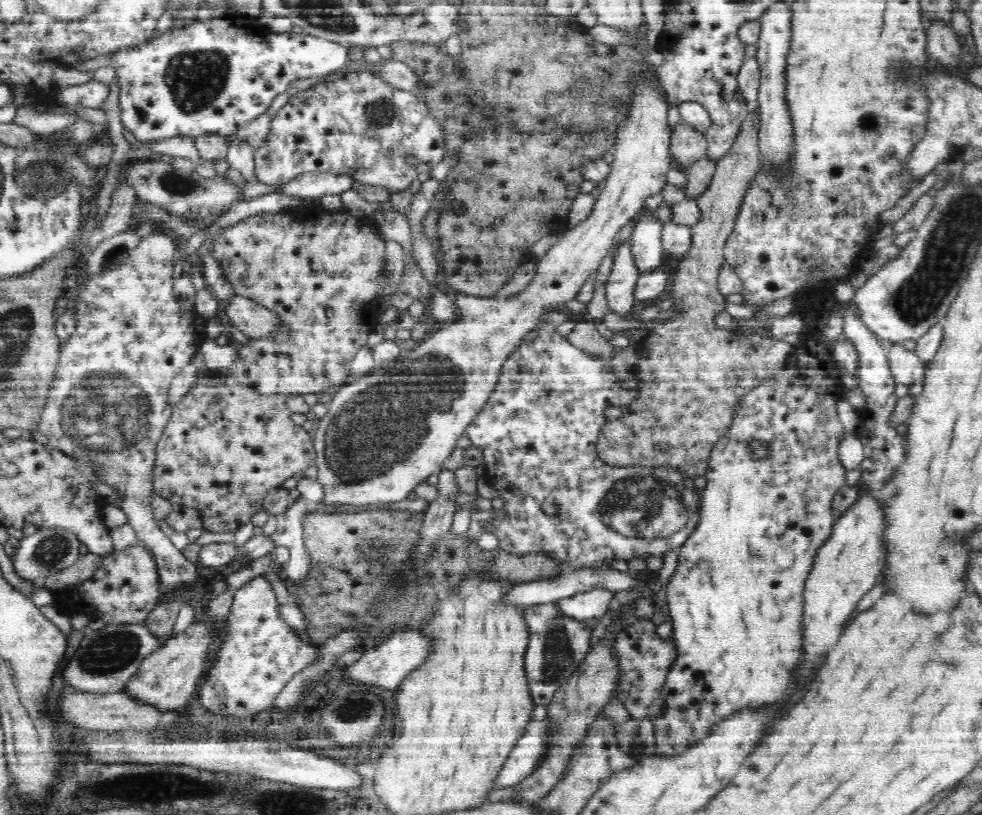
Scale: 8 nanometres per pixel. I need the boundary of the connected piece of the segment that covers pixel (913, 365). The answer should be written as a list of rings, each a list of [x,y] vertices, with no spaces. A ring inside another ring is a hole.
[[[890,343],[885,351],[896,384],[904,384],[916,390],[923,382],[926,364],[915,351],[905,349],[902,343]]]

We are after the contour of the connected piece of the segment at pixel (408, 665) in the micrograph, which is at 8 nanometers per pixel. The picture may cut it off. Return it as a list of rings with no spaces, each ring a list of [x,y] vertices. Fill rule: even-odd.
[[[420,630],[394,634],[384,644],[380,644],[376,650],[365,652],[354,664],[344,667],[344,677],[346,681],[362,684],[378,691],[396,690],[408,672],[416,670],[418,664],[426,660],[430,650],[432,650],[432,637],[420,633]]]

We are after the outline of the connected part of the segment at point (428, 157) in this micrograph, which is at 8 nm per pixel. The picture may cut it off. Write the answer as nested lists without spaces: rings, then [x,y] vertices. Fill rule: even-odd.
[[[350,70],[345,76],[330,78],[290,97],[271,120],[266,142],[254,149],[256,180],[264,184],[286,184],[303,172],[329,172],[348,176],[368,187],[384,187],[390,192],[408,189],[420,173],[429,174],[443,157],[443,130],[412,91],[396,90],[369,71]]]

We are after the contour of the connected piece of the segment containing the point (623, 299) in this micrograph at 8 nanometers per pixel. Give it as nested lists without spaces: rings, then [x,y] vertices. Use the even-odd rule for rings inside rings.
[[[622,242],[615,251],[614,268],[611,268],[605,286],[608,308],[610,312],[633,322],[635,319],[628,318],[628,315],[636,302],[634,291],[640,274],[636,271],[636,262],[630,252],[630,242]]]

